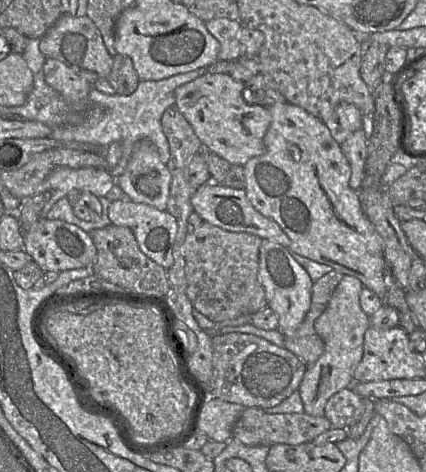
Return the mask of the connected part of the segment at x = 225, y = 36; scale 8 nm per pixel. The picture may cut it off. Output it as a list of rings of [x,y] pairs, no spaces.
[[[216,18],[205,21],[207,30],[220,42],[219,60],[236,61],[244,57],[244,48],[239,41],[239,31],[243,26],[239,20],[230,20],[228,18]]]

